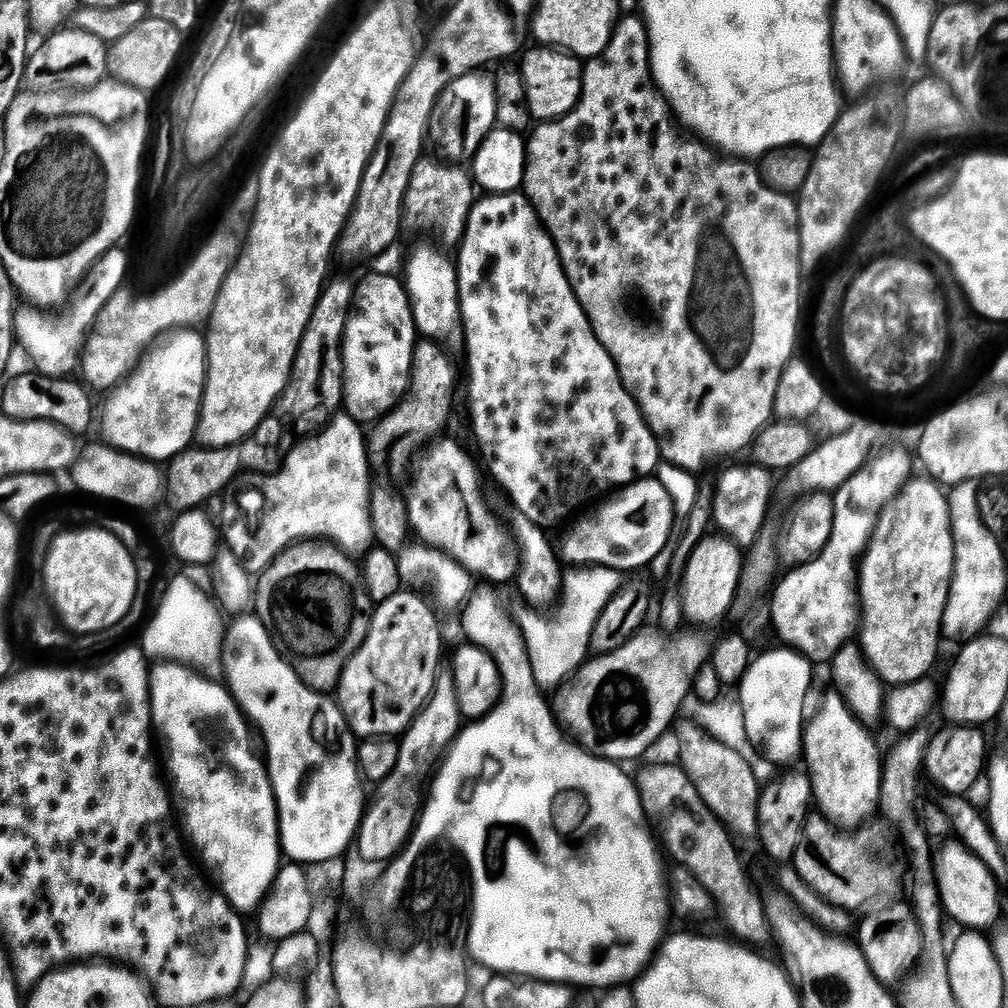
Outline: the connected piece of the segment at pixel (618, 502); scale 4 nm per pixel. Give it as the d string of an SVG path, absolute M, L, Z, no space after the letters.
M640 478L608 499L603 501L605 504L593 516L581 515L579 517L581 520L572 528L572 544L564 544L558 548L563 563L572 564L568 566L611 568L620 574L632 572L635 568L647 569L658 554L662 554L664 548L669 547L670 544L668 539L672 536L672 520L674 521L670 494L666 492L658 479Z

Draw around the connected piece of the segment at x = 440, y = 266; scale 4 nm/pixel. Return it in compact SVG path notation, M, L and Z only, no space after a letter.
M420 242L410 254L404 277L417 331L440 344L457 342L463 335L462 293L459 273L451 260L432 242Z

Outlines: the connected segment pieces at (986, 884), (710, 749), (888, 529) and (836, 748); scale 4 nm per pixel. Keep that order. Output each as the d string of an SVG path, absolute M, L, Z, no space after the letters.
M961 843L950 844L937 855L936 888L943 911L964 928L982 930L995 924L1000 914L999 883L983 862Z
M702 732L689 736L682 748L681 765L694 782L699 796L707 808L725 824L735 839L752 839L759 833L757 806L759 804L760 781L750 764L732 748L720 743Z
M912 478L908 480L907 484L889 501L884 511L880 513L876 529L873 530L867 551L864 552L862 563L858 568L858 604L862 609L862 623L858 628L858 635L860 634L858 640L873 672L888 686L901 686L914 683L916 680L923 680L929 675L928 671L935 666L936 655L940 652L940 640L942 641L944 611L948 605L948 595L952 589L952 576L956 572L956 543L952 537L952 506L949 493L937 481L931 478L923 479Z
M854 714L846 716L845 722L832 722L832 730L826 738L822 736L820 746L816 746L814 769L809 772L813 799L817 807L820 806L821 815L842 830L860 828L879 807L884 764L882 753L868 732Z

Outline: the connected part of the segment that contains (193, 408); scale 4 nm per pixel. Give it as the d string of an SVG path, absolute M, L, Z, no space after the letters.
M173 333L168 342L163 341L155 347L137 365L135 372L109 395L111 397L102 414L103 439L109 447L153 462L171 461L193 447L196 424L200 421L200 403L204 397L208 345L203 335L192 335L196 334Z

